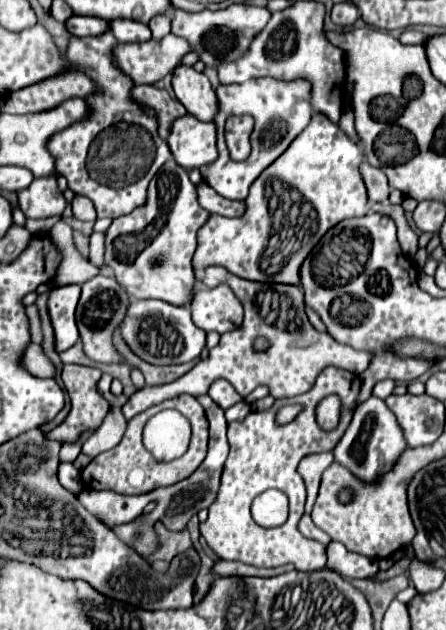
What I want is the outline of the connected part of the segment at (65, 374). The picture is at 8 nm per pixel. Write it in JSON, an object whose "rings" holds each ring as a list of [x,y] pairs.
{"rings":[[[64,364],[62,368],[62,380],[64,380],[64,388],[66,392],[70,394],[70,402],[72,402],[72,408],[68,412],[68,416],[64,418],[64,422],[46,432],[46,438],[50,440],[56,440],[60,444],[72,444],[76,442],[86,430],[98,430],[102,420],[106,418],[108,410],[110,410],[110,404],[106,398],[102,398],[98,394],[98,380],[100,380],[102,372],[98,368],[88,368],[88,366],[76,366],[76,364]]]}

